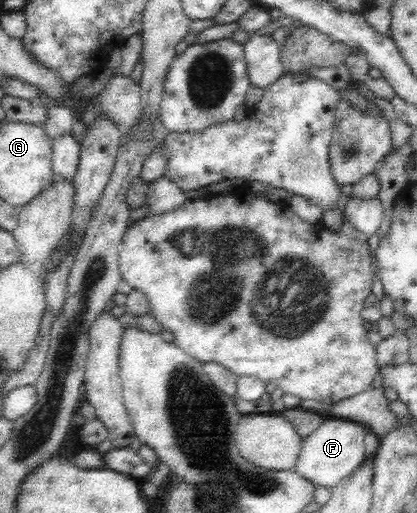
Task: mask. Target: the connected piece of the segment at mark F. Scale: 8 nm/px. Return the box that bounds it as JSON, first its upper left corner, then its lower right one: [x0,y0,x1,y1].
[294,417,367,486]

